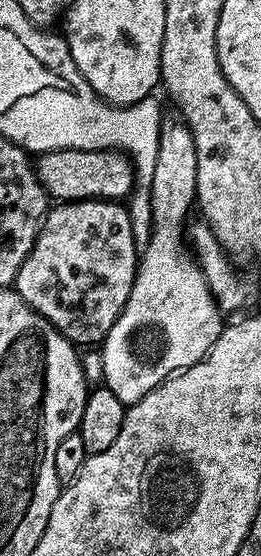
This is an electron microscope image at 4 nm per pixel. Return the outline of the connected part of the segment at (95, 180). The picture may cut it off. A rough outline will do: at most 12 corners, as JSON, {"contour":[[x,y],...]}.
{"contour":[[111,149],[36,158],[50,200],[128,200],[133,163]]}

